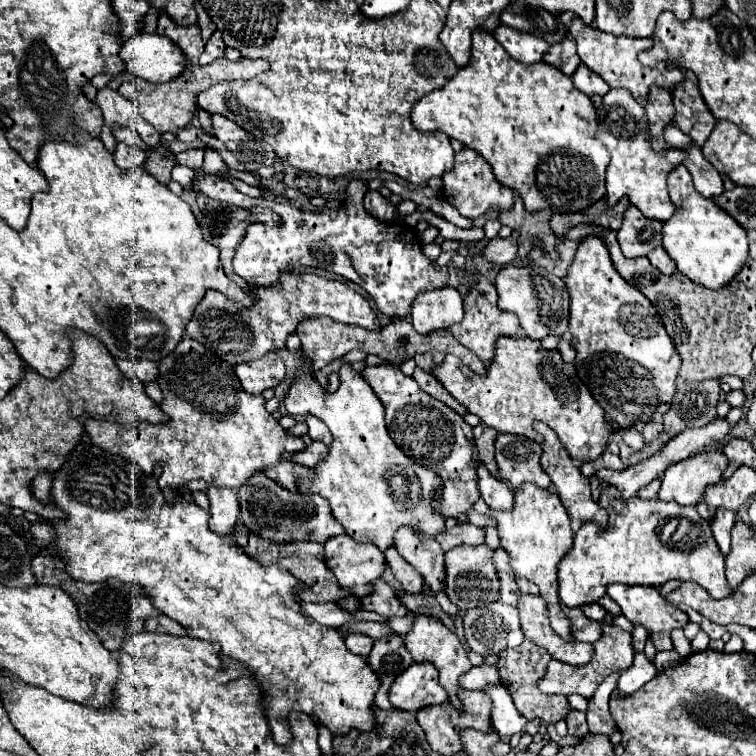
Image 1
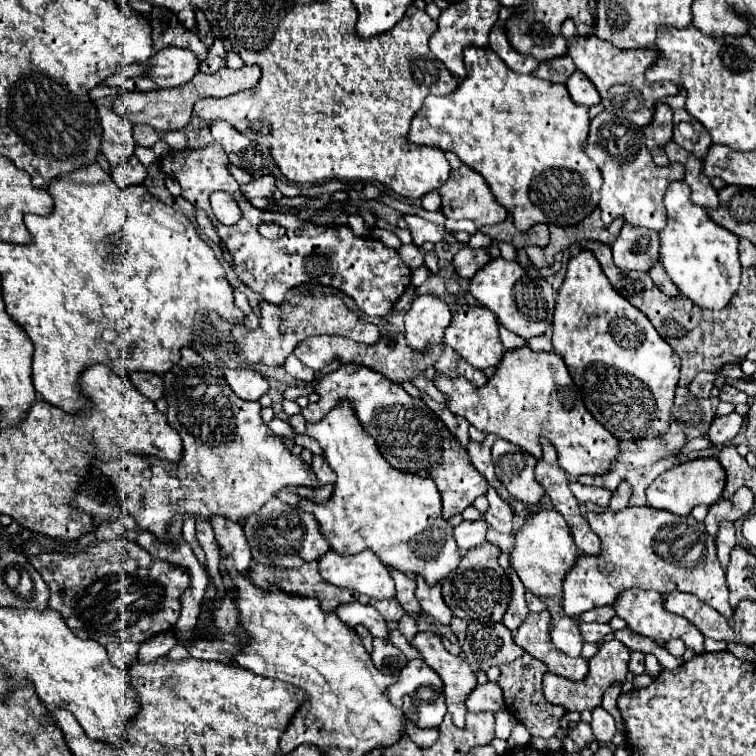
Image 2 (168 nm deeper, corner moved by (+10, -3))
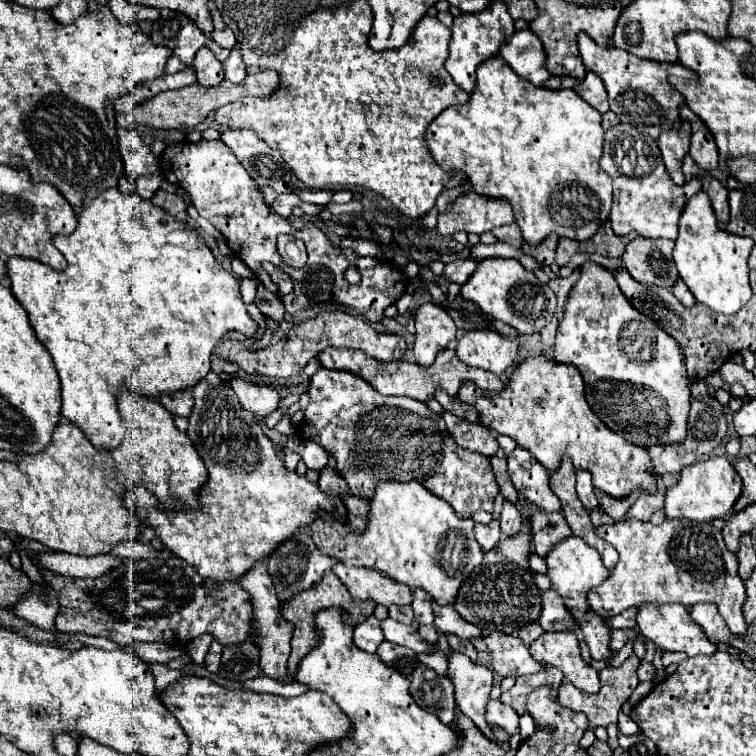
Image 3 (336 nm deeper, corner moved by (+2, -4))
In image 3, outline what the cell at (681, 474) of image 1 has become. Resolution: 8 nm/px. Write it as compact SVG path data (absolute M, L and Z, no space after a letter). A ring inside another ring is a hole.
M713 456L693 466L685 466L681 470L681 478L677 484L667 488L665 494L665 516L667 518L683 518L709 522L713 518L725 518L733 508L737 496L741 494L741 478L737 476L733 464L725 456Z

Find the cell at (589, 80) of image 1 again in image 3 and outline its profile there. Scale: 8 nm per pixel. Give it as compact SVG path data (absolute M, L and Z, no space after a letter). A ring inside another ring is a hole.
M587 72L587 76L575 86L575 92L587 100L595 110L599 110L601 114L609 110L609 102L605 96L605 86L601 84L601 78L593 72Z

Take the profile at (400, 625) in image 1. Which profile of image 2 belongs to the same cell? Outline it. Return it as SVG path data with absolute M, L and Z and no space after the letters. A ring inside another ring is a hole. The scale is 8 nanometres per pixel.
M405 615L405 617L399 621L399 629L401 629L401 633L403 633L409 641L417 635L417 623L415 623L415 619L413 619L411 615Z

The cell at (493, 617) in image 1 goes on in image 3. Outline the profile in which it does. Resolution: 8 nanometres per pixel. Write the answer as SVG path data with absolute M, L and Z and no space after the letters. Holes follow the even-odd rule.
M491 632L485 636L485 644L491 656L491 670L505 678L505 676L523 676L523 674L535 674L541 672L541 662L537 662L523 640L513 634L505 632Z

